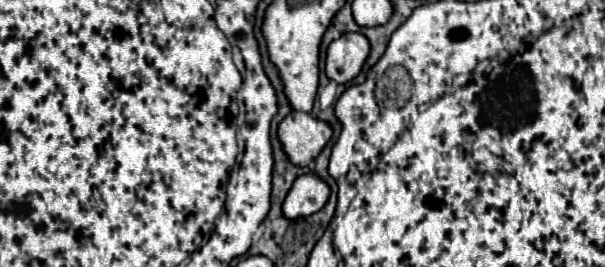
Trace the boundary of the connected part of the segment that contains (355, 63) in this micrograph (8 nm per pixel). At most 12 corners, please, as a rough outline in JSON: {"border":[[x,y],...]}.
{"border":[[360,32],[328,46],[326,76],[338,84],[356,78],[370,44]]}

